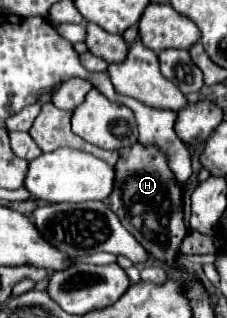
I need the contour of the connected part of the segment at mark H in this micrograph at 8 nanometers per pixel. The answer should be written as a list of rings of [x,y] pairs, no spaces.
[[[127,146],[119,150],[119,162],[115,164],[113,192],[105,204],[119,216],[121,224],[141,242],[141,246],[157,260],[173,264],[179,252],[179,244],[187,234],[183,222],[183,188],[167,166],[167,154],[157,146]]]

